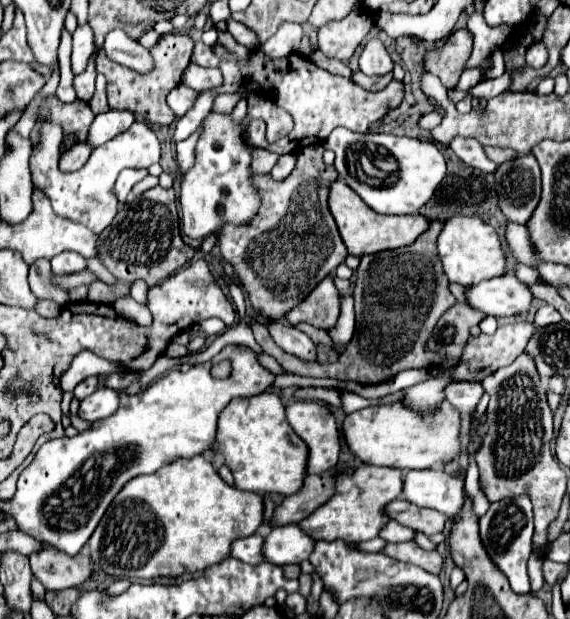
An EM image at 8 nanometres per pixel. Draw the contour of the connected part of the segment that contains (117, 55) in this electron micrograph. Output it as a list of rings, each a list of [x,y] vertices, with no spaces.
[[[112,30],[104,42],[104,50],[110,60],[134,68],[134,72],[152,72],[154,60],[150,60],[150,50],[140,46],[136,40],[128,38],[124,30]]]

